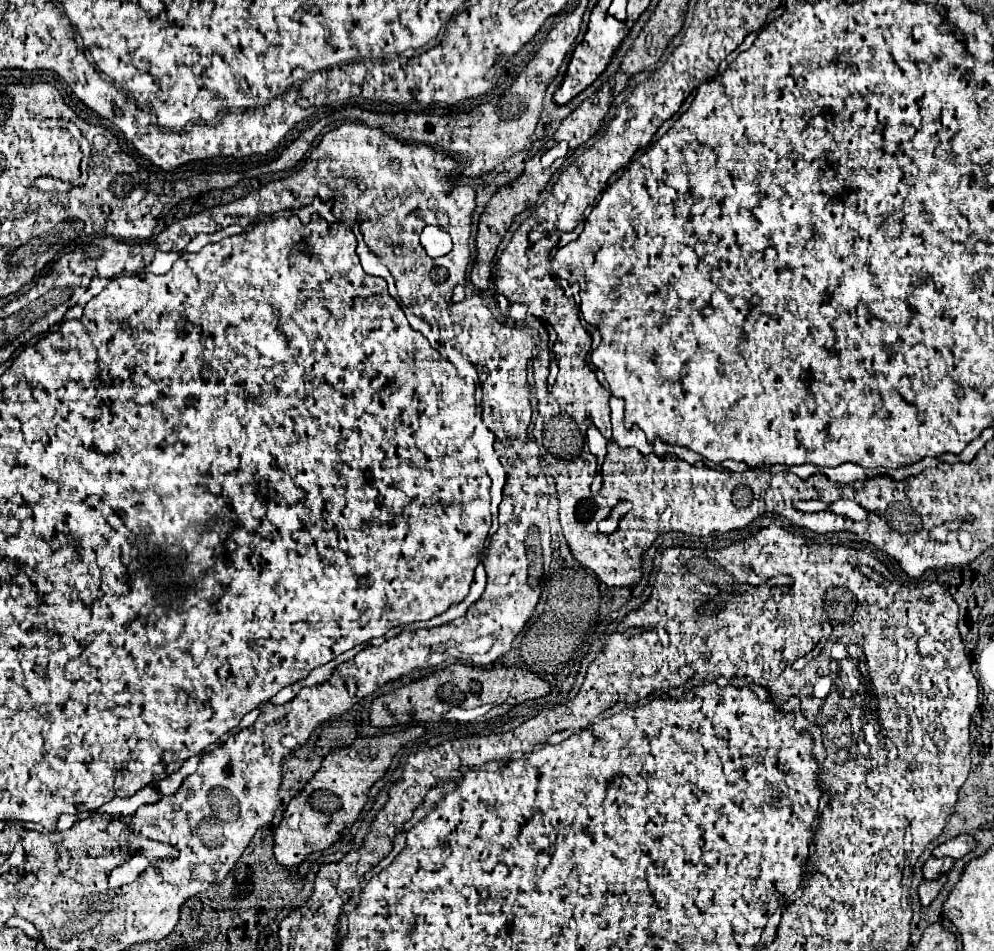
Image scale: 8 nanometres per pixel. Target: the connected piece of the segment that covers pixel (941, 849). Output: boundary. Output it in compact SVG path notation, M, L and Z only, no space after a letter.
M957 835L957 837L953 837L953 839L949 839L949 841L941 843L941 845L937 845L933 849L933 855L935 857L947 857L949 855L953 859L959 859L967 851L971 851L971 849L973 849L973 841L967 835Z

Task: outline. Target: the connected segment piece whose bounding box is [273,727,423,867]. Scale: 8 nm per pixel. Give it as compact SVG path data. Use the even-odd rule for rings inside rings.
M411 727L405 731L395 731L395 733L385 733L377 737L369 737L369 755L351 755L347 747L335 747L327 753L327 757L321 763L321 769L313 775L313 779L307 781L307 785L291 799L287 805L281 823L273 829L273 855L275 859L285 865L293 867L301 863L309 853L325 849L333 845L345 829L349 829L357 815L361 813L363 805L367 803L367 791L369 787L381 779L397 753L397 749L405 743L409 743L415 737L421 737L423 729L421 727ZM325 791L325 793L323 793ZM299 815L299 827L291 829L289 827L289 817ZM327 823L329 827L323 827Z

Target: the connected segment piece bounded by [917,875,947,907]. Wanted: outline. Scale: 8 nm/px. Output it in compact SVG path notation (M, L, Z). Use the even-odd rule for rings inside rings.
M939 875L937 879L923 879L919 883L919 889L917 891L919 891L919 901L921 901L923 907L927 907L937 897L937 893L945 885L945 881L947 881L947 877L945 875Z

